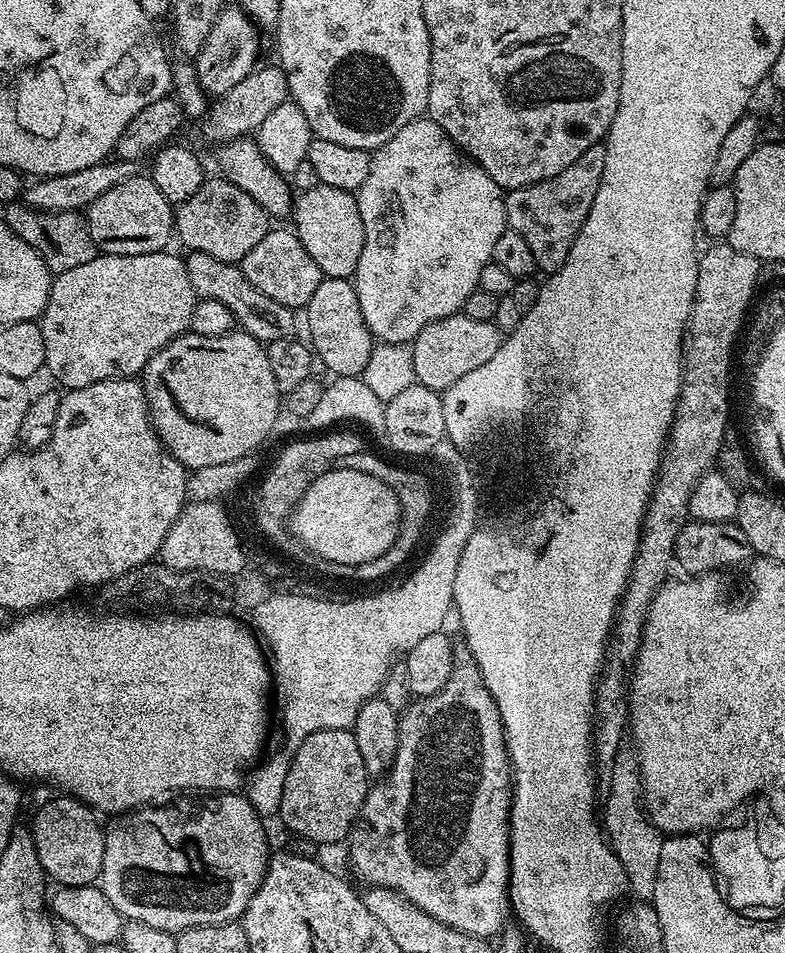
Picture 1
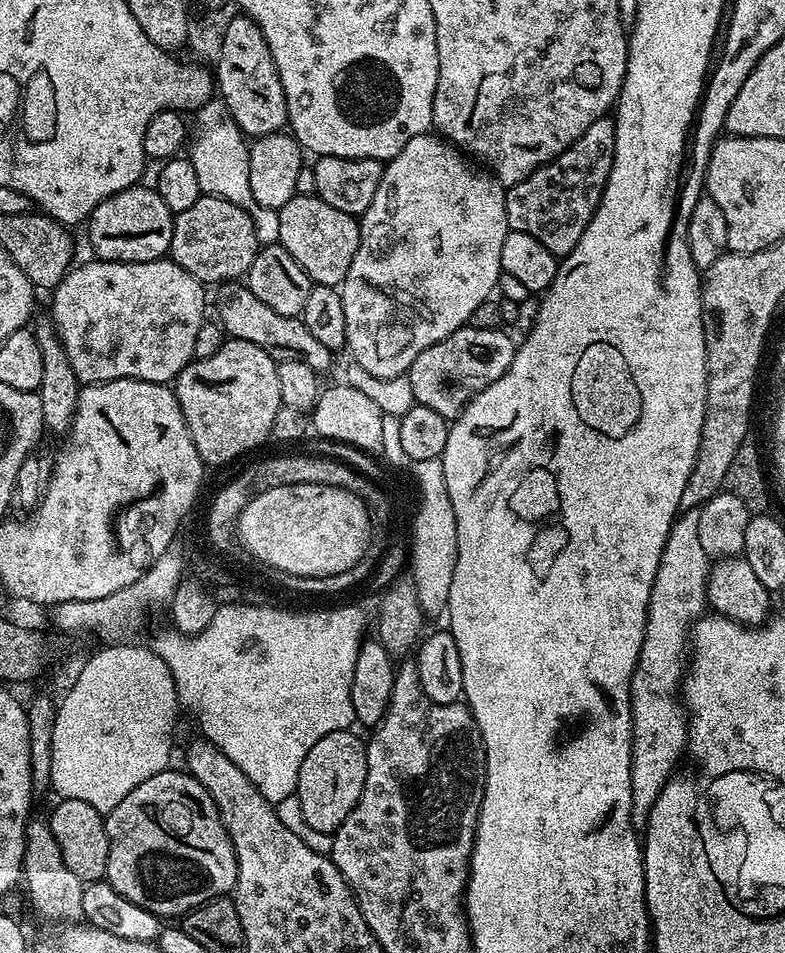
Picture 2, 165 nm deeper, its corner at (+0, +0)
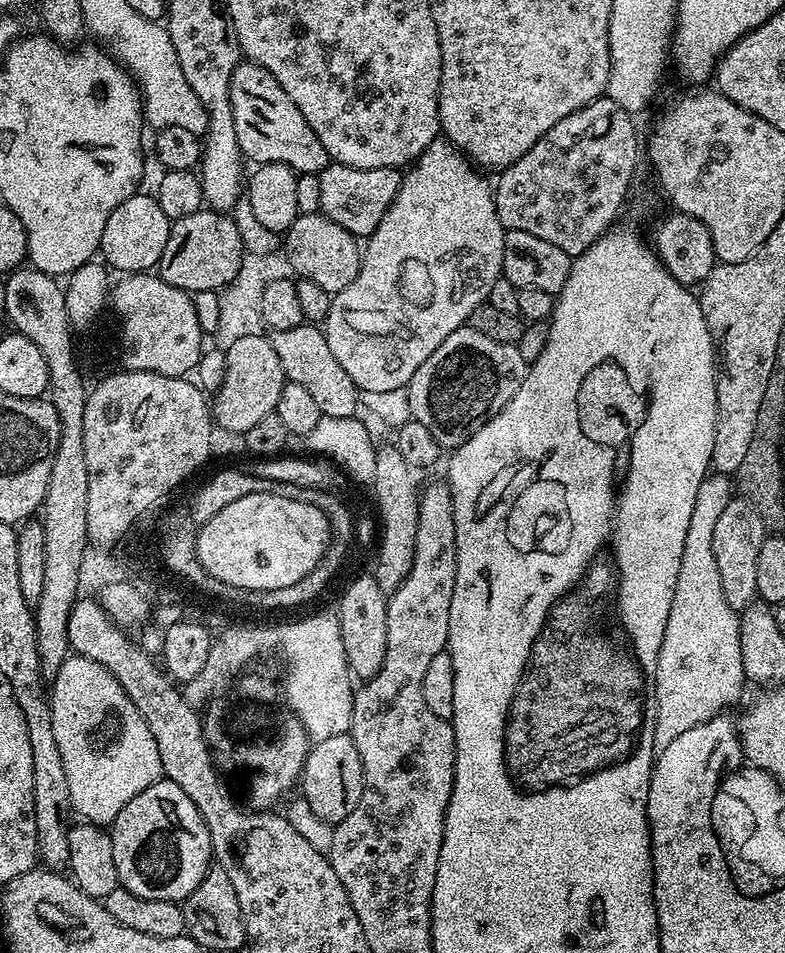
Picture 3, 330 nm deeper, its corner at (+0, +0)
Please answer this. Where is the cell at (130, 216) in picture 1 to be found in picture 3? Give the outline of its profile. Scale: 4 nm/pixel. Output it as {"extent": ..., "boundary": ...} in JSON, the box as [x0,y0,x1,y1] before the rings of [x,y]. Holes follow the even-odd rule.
{"extent":[99,194,172,274],"boundary":[[[137,194],[126,198],[124,202],[116,210],[114,214],[110,214],[106,219],[106,230],[102,232],[101,244],[99,246],[99,255],[102,254],[103,263],[109,269],[117,268],[120,274],[144,274],[149,270],[155,269],[162,258],[162,250],[166,250],[166,238],[170,238],[170,230],[172,229],[172,221],[166,218],[166,214],[162,214],[162,206],[158,206],[155,195]]]}

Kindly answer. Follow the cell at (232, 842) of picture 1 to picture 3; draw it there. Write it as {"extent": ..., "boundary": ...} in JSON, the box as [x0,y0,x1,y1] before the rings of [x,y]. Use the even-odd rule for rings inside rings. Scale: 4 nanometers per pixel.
{"extent":[110,778,214,902],"boundary":[[[167,778],[142,790],[138,798],[130,798],[130,802],[122,806],[118,818],[114,818],[110,835],[114,846],[114,866],[118,870],[120,884],[130,890],[130,894],[138,894],[138,898],[182,902],[190,894],[194,894],[194,890],[198,890],[198,882],[202,882],[202,878],[214,864],[212,835],[202,814],[198,814],[198,806],[190,802],[182,786]]]}

